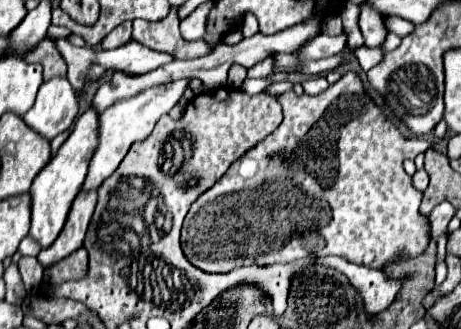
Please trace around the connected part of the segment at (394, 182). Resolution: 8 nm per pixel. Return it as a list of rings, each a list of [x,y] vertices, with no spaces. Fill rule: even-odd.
[[[348,71],[344,73],[334,85],[330,85],[324,93],[310,97],[310,95],[296,95],[294,91],[276,95],[278,103],[284,109],[284,121],[278,125],[274,133],[270,133],[266,139],[262,139],[258,145],[254,145],[246,155],[242,155],[236,163],[230,165],[230,169],[206,191],[202,193],[190,207],[184,225],[182,225],[182,251],[188,257],[190,263],[200,267],[208,273],[228,273],[238,267],[246,265],[272,265],[272,263],[290,263],[296,259],[302,259],[304,255],[338,255],[348,259],[350,263],[364,265],[370,269],[384,269],[392,261],[400,257],[418,257],[424,253],[424,249],[430,243],[430,223],[428,217],[420,213],[420,199],[422,193],[412,187],[412,177],[406,175],[402,161],[414,159],[418,153],[424,153],[430,147],[430,141],[426,139],[404,139],[396,125],[388,121],[380,107],[372,99],[368,99],[362,81],[356,73]]]

